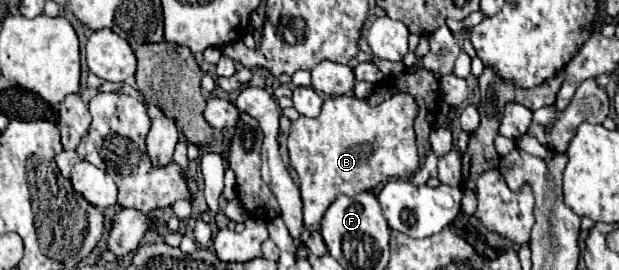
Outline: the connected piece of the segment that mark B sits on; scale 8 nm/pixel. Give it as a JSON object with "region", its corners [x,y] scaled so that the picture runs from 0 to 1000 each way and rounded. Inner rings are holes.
{"region":[[[638,344],[632,367],[599,396],[590,367],[577,367],[570,352],[548,352],[532,359],[522,374],[515,433],[483,433],[470,456],[470,493],[464,515],[467,544],[467,596],[470,619],[480,633],[486,670],[486,730],[489,730],[489,819],[493,841],[506,841],[519,819],[528,767],[538,752],[538,737],[548,715],[557,715],[564,730],[574,730],[583,707],[599,707],[612,678],[619,678],[628,656],[658,663],[670,641],[677,619],[677,574],[674,574],[674,530],[670,530],[670,485],[667,456],[677,419],[677,389],[670,381],[667,352],[658,344]]]}

